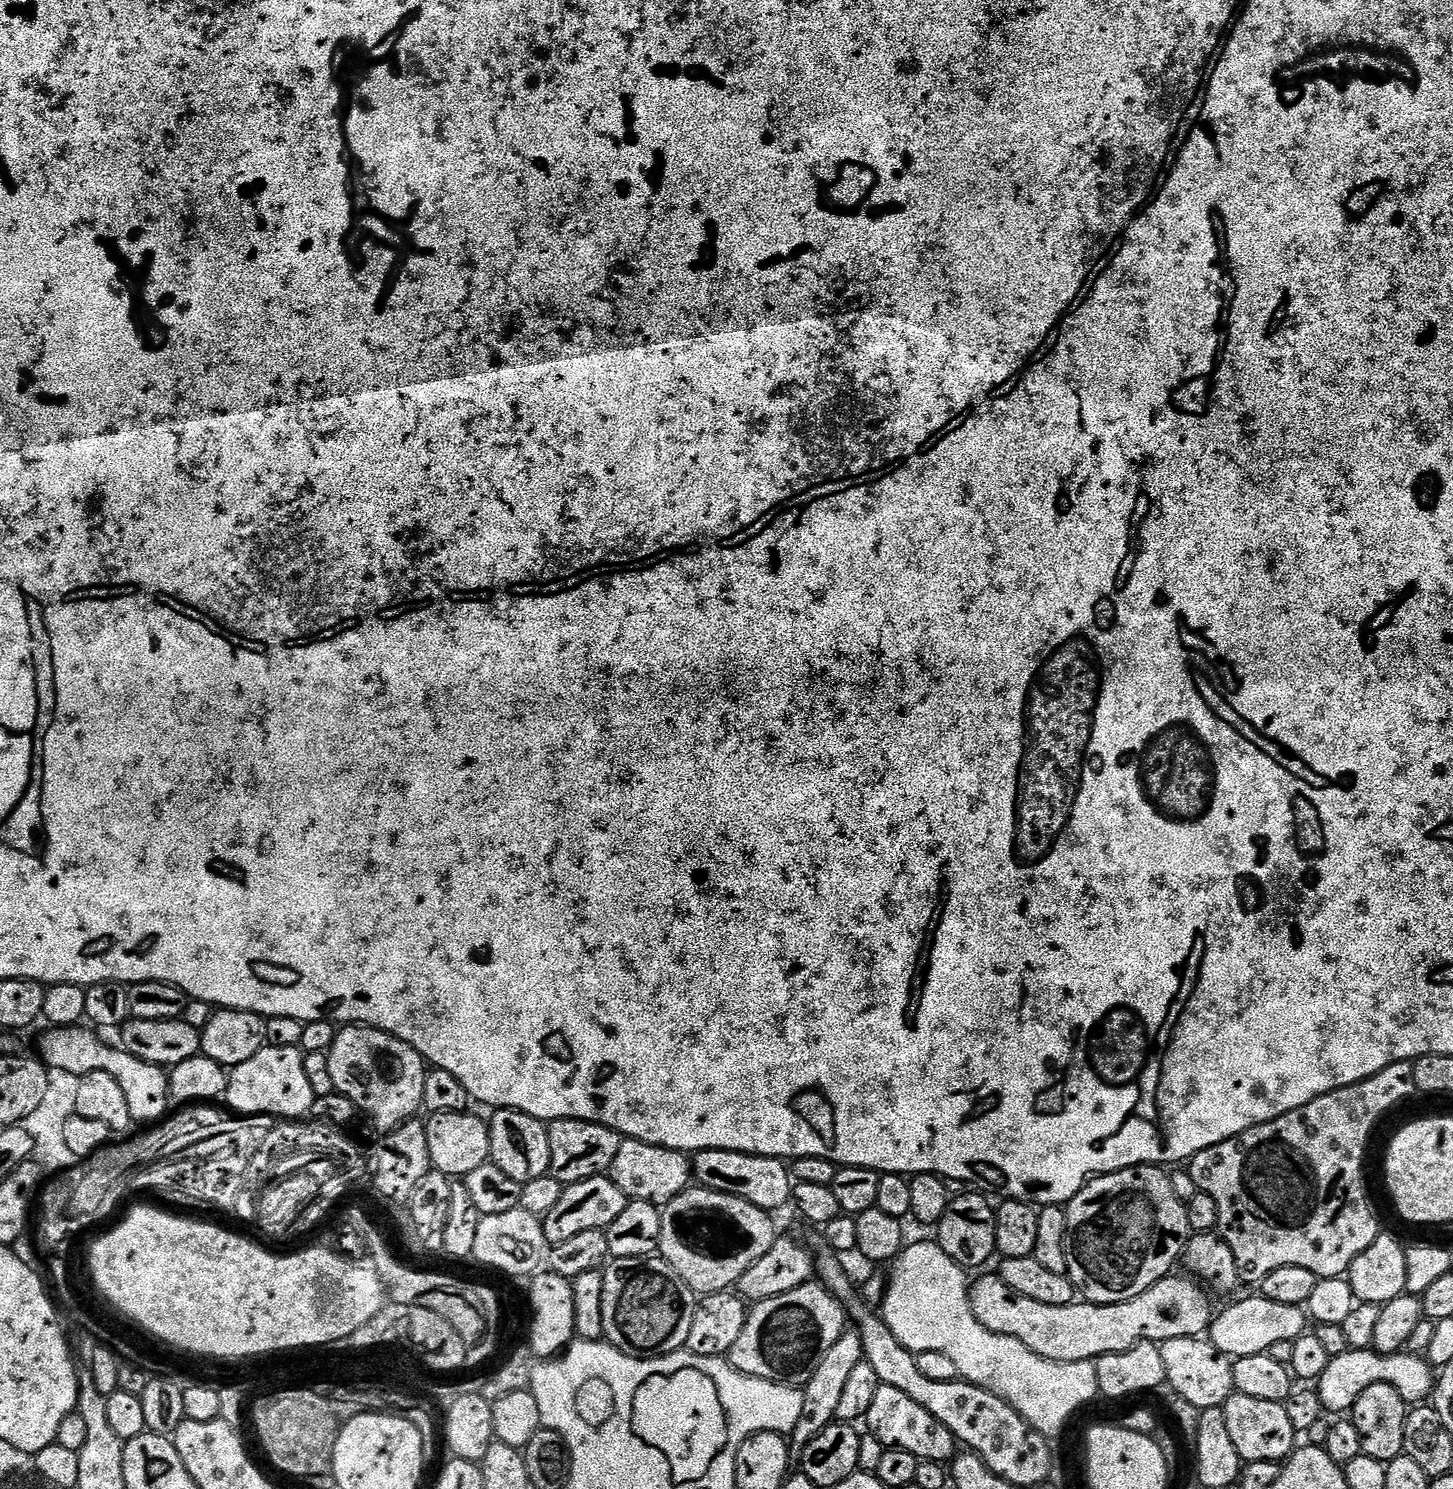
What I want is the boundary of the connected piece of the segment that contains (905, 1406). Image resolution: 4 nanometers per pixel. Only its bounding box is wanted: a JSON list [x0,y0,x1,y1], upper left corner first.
[866,1384,958,1462]

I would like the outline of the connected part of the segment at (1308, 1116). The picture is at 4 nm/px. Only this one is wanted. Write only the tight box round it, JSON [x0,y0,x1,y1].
[1186,1060,1416,1286]

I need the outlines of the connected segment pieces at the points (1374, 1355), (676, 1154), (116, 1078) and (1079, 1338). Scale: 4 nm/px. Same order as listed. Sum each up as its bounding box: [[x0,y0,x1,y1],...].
[[1318,1348,1437,1414],[606,1138,694,1206],[38,1026,169,1126],[970,1274,1214,1364]]

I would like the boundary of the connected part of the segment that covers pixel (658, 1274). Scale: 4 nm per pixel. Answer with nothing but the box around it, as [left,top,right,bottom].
[602,1255,697,1358]

